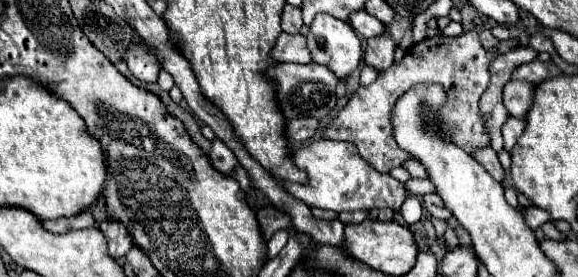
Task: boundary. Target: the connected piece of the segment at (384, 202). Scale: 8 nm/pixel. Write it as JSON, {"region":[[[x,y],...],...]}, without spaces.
{"region":[[[316,139],[294,153],[294,163],[298,169],[304,169],[308,173],[308,183],[306,185],[284,185],[290,195],[296,199],[304,201],[308,207],[320,207],[320,209],[330,209],[336,213],[342,211],[370,211],[370,209],[392,209],[400,211],[404,199],[406,199],[406,187],[404,183],[396,181],[388,173],[378,173],[372,169],[356,147],[346,141],[330,141],[330,139]]]}

